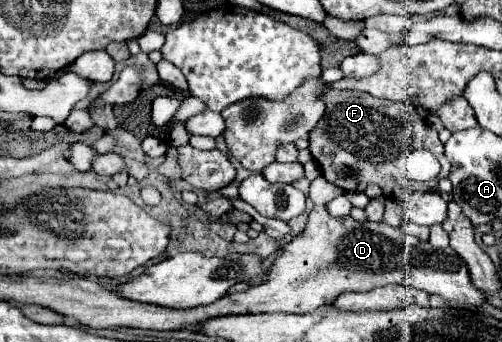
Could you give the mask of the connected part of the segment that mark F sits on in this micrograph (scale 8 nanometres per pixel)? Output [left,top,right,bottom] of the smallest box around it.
[309,90,449,200]

